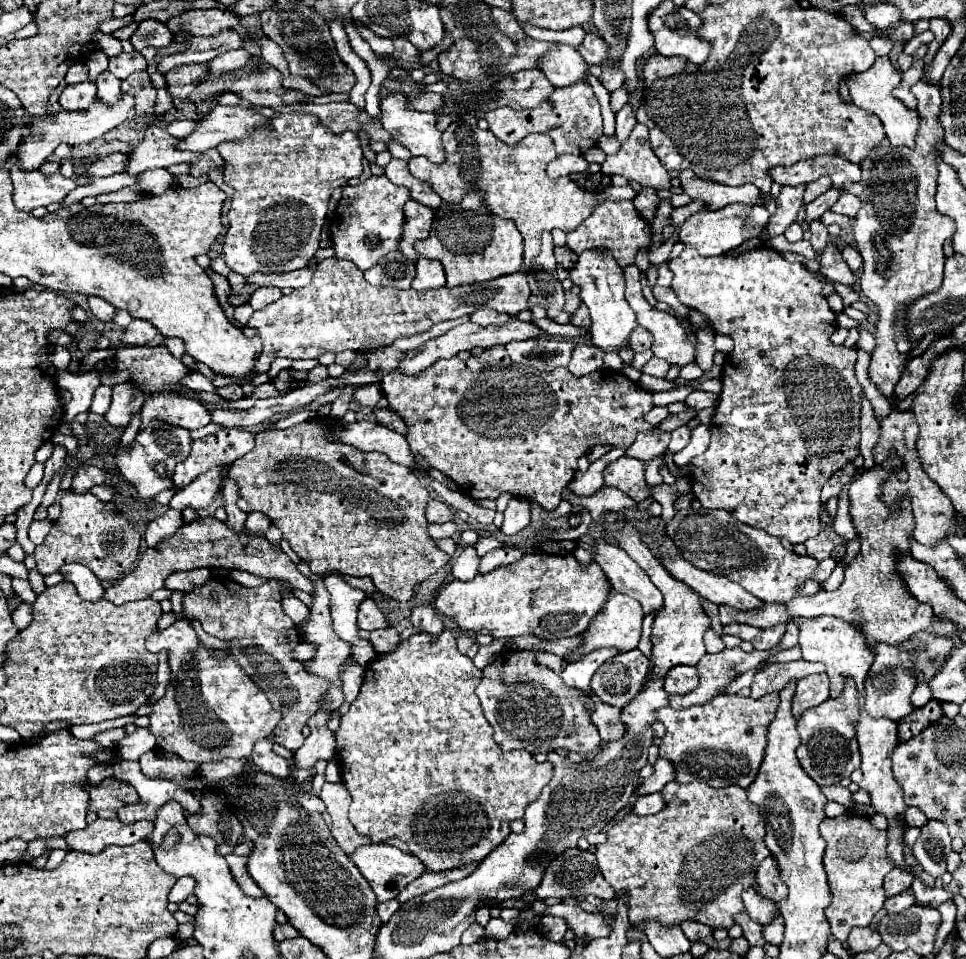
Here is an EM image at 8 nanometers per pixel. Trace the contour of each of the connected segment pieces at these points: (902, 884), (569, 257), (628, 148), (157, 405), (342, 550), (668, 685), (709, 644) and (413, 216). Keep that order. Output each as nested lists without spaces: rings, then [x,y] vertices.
[[[893,869],[889,875],[885,875],[885,883],[883,883],[883,891],[889,897],[895,897],[899,893],[903,893],[913,881],[913,875],[903,871],[903,869]]]
[[[565,245],[565,247],[555,247],[555,259],[557,259],[557,263],[561,265],[561,267],[565,267],[567,271],[575,265],[575,261],[577,261],[577,255]]]
[[[637,123],[629,139],[615,155],[609,155],[601,165],[605,175],[621,175],[627,181],[637,181],[641,187],[669,189],[671,177],[653,153],[647,137],[647,127]]]
[[[157,393],[145,397],[145,405],[141,409],[141,431],[153,419],[195,431],[199,427],[205,427],[211,421],[211,415],[207,407],[193,397],[181,393]]]
[[[315,417],[311,421],[305,421],[305,423],[299,423],[295,427],[289,427],[289,429],[283,429],[283,431],[261,431],[255,435],[255,447],[253,451],[249,451],[247,455],[243,455],[241,459],[237,459],[231,467],[229,467],[229,477],[231,481],[237,483],[239,487],[239,507],[243,511],[261,511],[265,513],[269,519],[271,519],[271,525],[275,525],[277,529],[281,529],[283,533],[283,539],[289,541],[291,549],[309,563],[309,569],[313,573],[341,573],[341,575],[353,575],[353,577],[371,577],[377,591],[385,593],[387,597],[391,599],[397,599],[397,601],[409,601],[411,599],[411,593],[413,593],[413,587],[421,581],[425,581],[427,577],[435,575],[439,569],[443,569],[447,563],[449,563],[449,555],[445,551],[441,551],[435,543],[435,539],[427,533],[429,529],[429,521],[425,519],[425,507],[427,503],[431,501],[431,493],[419,483],[419,479],[403,465],[399,463],[393,463],[389,459],[385,459],[385,455],[381,453],[363,453],[363,451],[357,451],[355,447],[349,447],[341,441],[335,441],[331,439],[329,431],[335,427],[337,419],[333,417]]]
[[[677,665],[677,667],[671,667],[669,673],[665,675],[663,689],[667,693],[685,695],[685,693],[693,691],[697,685],[699,685],[697,669],[695,667],[689,667],[689,665]]]
[[[713,629],[705,633],[705,647],[707,647],[707,653],[721,653],[725,649],[723,641],[713,633]]]
[[[413,199],[405,203],[405,229],[403,229],[403,239],[401,239],[399,251],[407,259],[411,259],[411,261],[419,259],[413,243],[427,239],[431,225],[433,225],[433,209],[425,207]]]

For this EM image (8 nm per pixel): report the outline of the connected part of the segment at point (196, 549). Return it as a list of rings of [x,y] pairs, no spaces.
[[[195,519],[193,523],[185,523],[171,539],[157,543],[155,547],[149,547],[143,555],[137,567],[125,575],[123,579],[115,581],[113,585],[107,585],[105,599],[109,599],[115,605],[123,605],[129,601],[147,599],[153,591],[161,589],[165,579],[177,571],[189,571],[197,567],[209,567],[209,569],[241,569],[255,577],[263,579],[287,579],[295,589],[301,589],[309,595],[313,595],[313,583],[311,579],[305,579],[291,563],[291,559],[279,549],[267,543],[265,537],[243,533],[233,533],[225,523],[217,519]]]

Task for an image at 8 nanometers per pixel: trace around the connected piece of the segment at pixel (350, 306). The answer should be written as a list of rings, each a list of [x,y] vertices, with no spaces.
[[[323,259],[317,265],[313,281],[307,287],[293,289],[289,295],[283,295],[279,301],[267,305],[261,311],[255,311],[247,323],[247,327],[257,329],[257,335],[263,343],[263,351],[255,361],[255,373],[265,373],[275,357],[289,357],[289,359],[319,359],[323,353],[341,353],[341,351],[375,351],[379,347],[391,345],[399,337],[411,337],[429,331],[433,325],[457,319],[463,315],[471,315],[477,309],[493,309],[499,313],[507,313],[517,317],[523,309],[528,308],[531,290],[525,273],[505,275],[487,283],[463,285],[463,287],[439,287],[429,291],[401,291],[395,287],[375,287],[365,281],[363,273],[357,265],[339,259]]]

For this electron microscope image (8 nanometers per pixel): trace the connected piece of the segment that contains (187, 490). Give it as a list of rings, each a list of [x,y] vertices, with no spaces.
[[[213,467],[207,473],[199,475],[189,485],[181,487],[173,495],[169,507],[171,509],[177,509],[177,511],[183,511],[187,507],[191,507],[195,511],[209,507],[213,503],[215,495],[217,495],[217,491],[219,491],[219,473],[221,473],[221,469],[223,467]]]

